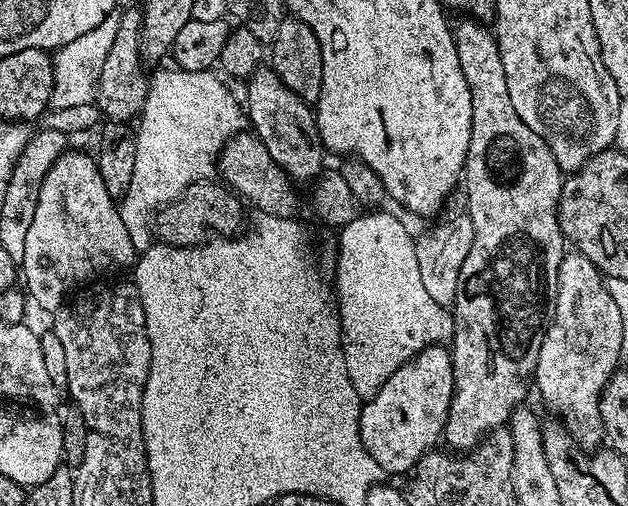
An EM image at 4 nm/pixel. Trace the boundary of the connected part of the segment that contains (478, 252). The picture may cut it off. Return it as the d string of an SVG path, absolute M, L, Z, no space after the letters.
M461 18L453 28L453 41L455 50L459 54L459 66L463 66L463 78L467 78L467 90L471 90L471 142L469 143L469 153L465 159L465 171L463 173L463 188L465 184L465 204L468 216L471 218L471 226L474 228L474 240L471 242L471 250L463 258L462 269L458 274L458 292L451 307L453 314L453 338L451 341L451 355L453 357L453 397L451 406L447 414L447 422L443 433L443 440L454 453L464 454L471 448L476 448L489 433L496 428L506 427L509 419L513 416L516 408L522 407L526 403L525 395L531 392L531 381L534 379L539 362L539 346L543 346L545 329L549 327L550 320L553 319L555 302L557 301L557 287L559 286L559 266L567 254L567 241L565 232L561 228L561 223L557 217L557 203L561 197L561 185L563 183L563 173L561 167L555 162L555 154L515 114L515 106L511 106L511 94L507 94L507 74L503 74L503 58L499 58L499 46L496 35L492 31L485 29L484 23L473 18Z

